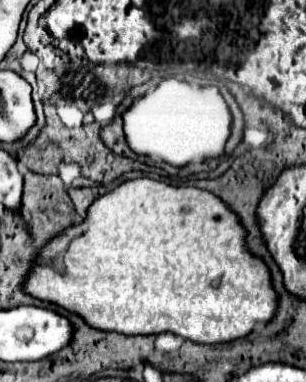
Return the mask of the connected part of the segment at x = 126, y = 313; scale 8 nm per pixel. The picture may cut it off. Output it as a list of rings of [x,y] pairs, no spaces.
[[[152,178],[128,180],[120,186],[116,186],[112,192],[100,196],[88,208],[88,216],[86,216],[84,224],[76,224],[48,242],[48,246],[40,252],[36,266],[32,268],[32,272],[24,284],[24,290],[34,298],[54,302],[70,312],[78,312],[90,326],[100,328],[100,330],[120,332],[120,334],[172,332],[176,336],[182,336],[182,338],[198,342],[198,344],[232,342],[232,340],[248,336],[256,324],[260,324],[260,322],[268,324],[276,316],[276,310],[280,306],[280,296],[270,282],[270,268],[260,256],[254,256],[250,252],[250,248],[246,244],[246,234],[248,232],[246,232],[242,220],[238,218],[238,214],[234,214],[232,208],[222,198],[218,198],[216,194],[212,194],[208,190],[202,190],[196,186],[172,186],[172,184],[166,184],[160,180],[152,180]]]

